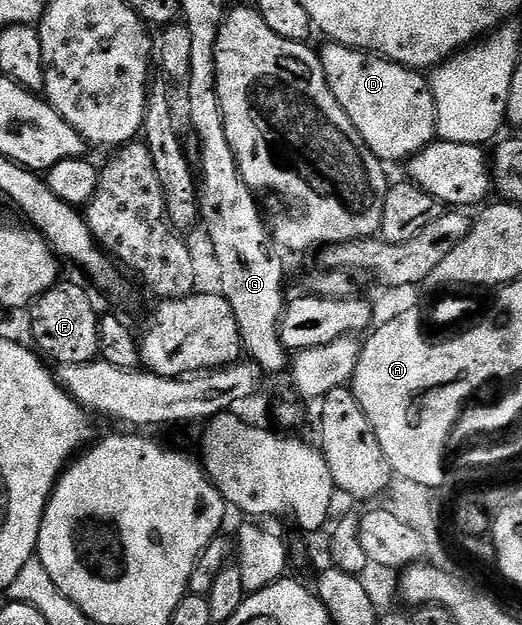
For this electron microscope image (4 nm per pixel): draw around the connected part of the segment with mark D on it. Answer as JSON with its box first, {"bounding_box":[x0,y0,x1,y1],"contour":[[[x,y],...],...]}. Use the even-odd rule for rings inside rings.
{"bounding_box":[319,41,437,161],"contour":[[[329,41],[324,45],[319,54],[331,93],[373,155],[382,161],[405,161],[434,142],[437,110],[428,78],[420,70],[392,63],[380,55],[356,51],[342,43]]]}

